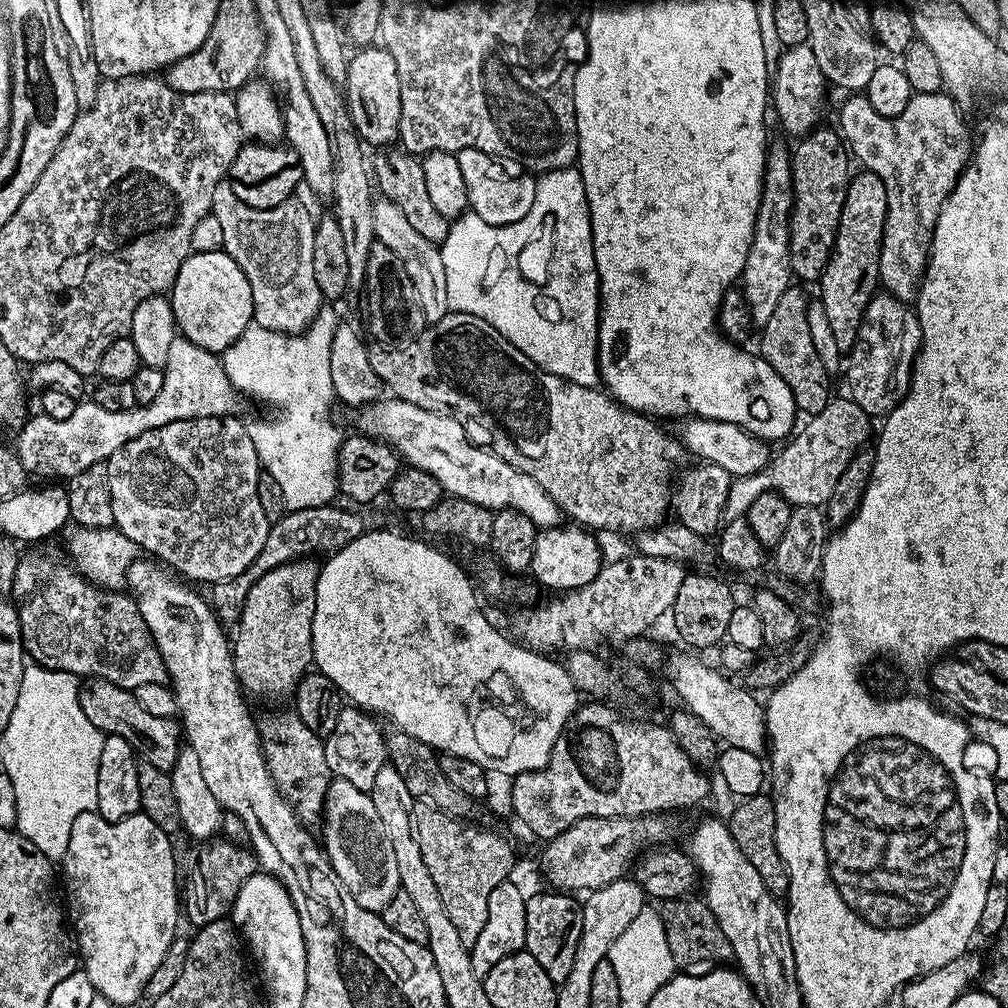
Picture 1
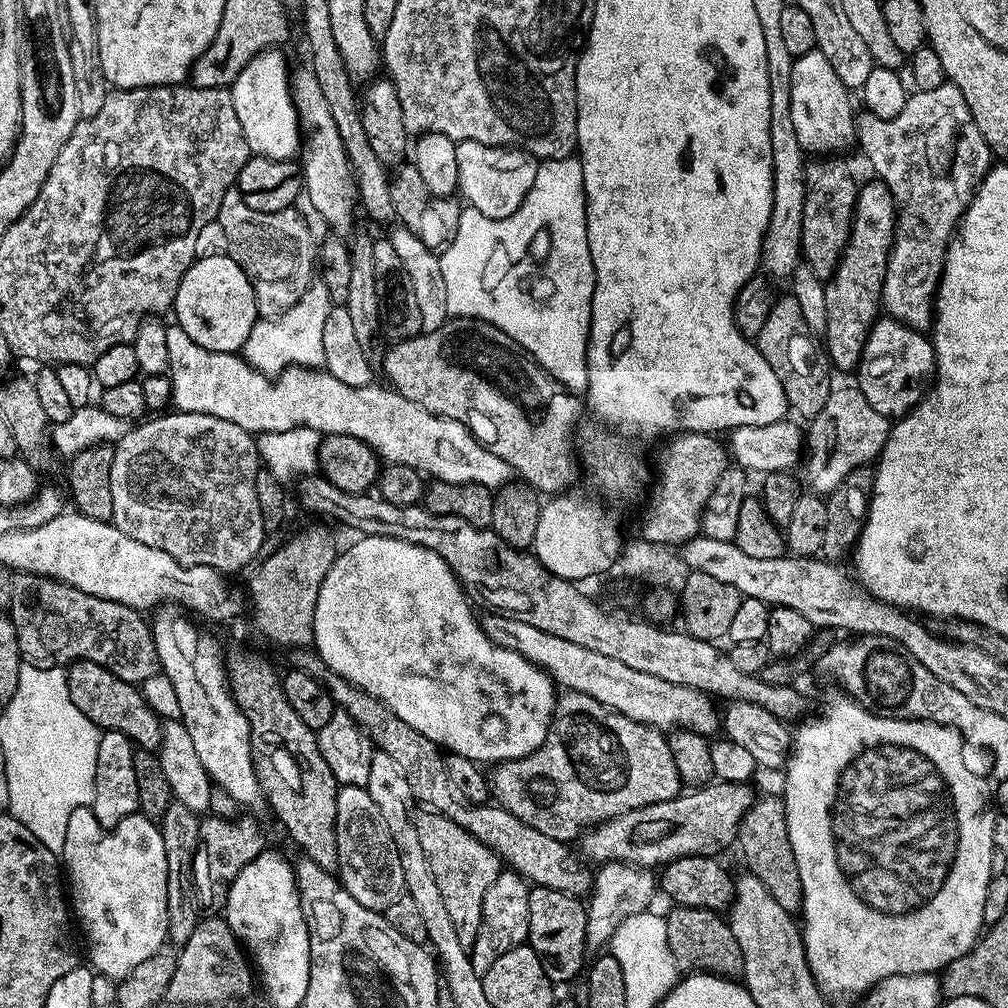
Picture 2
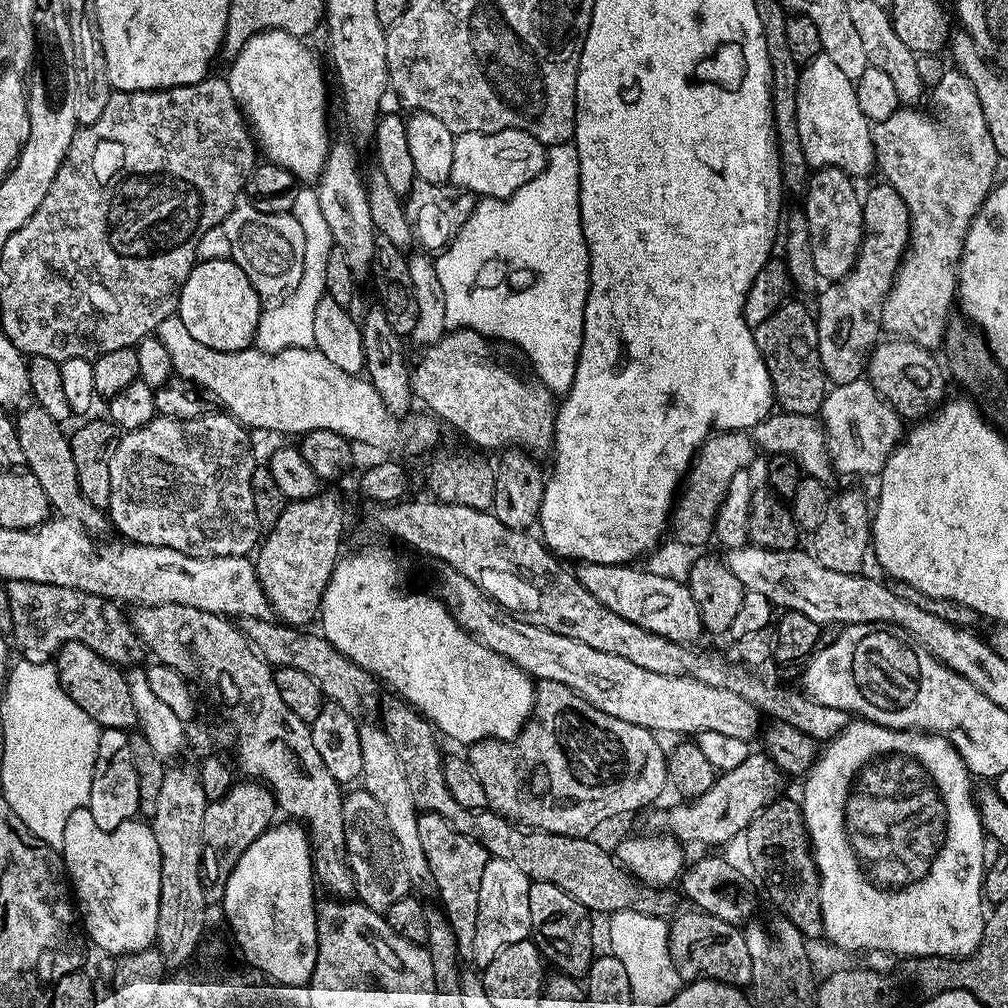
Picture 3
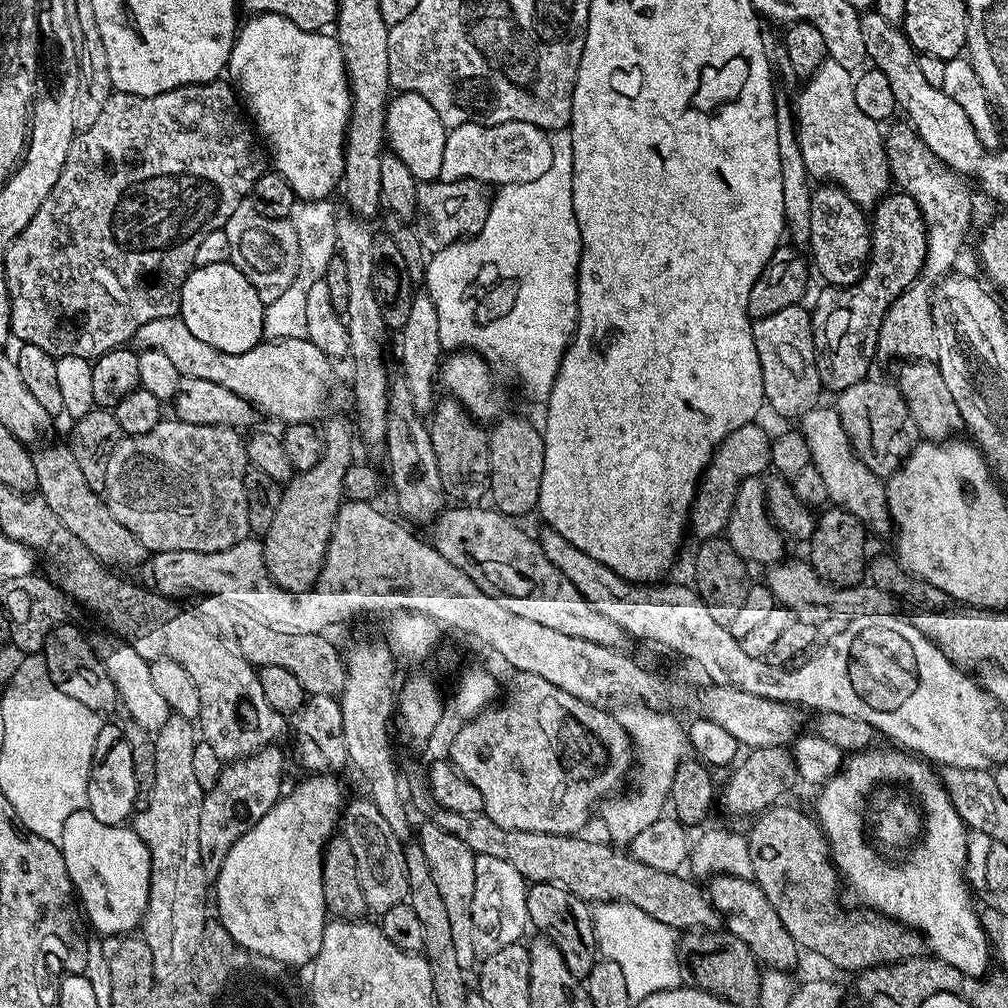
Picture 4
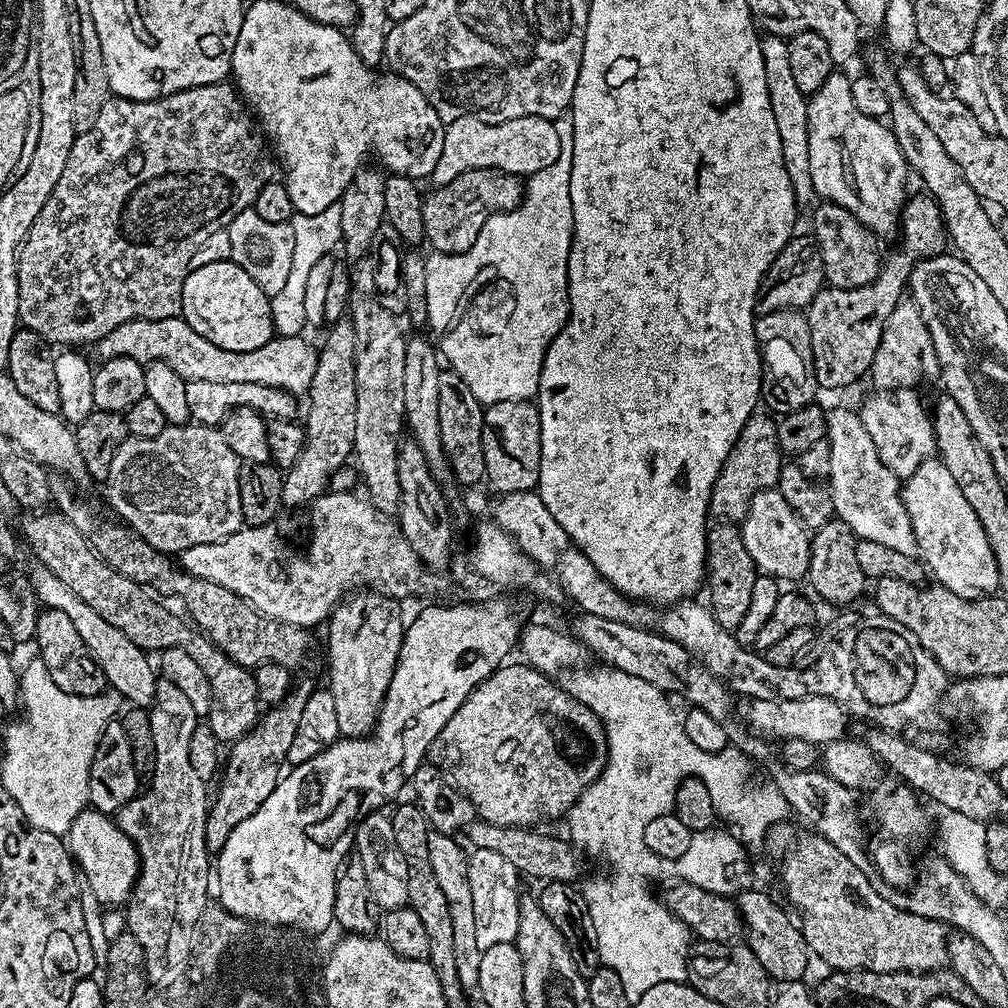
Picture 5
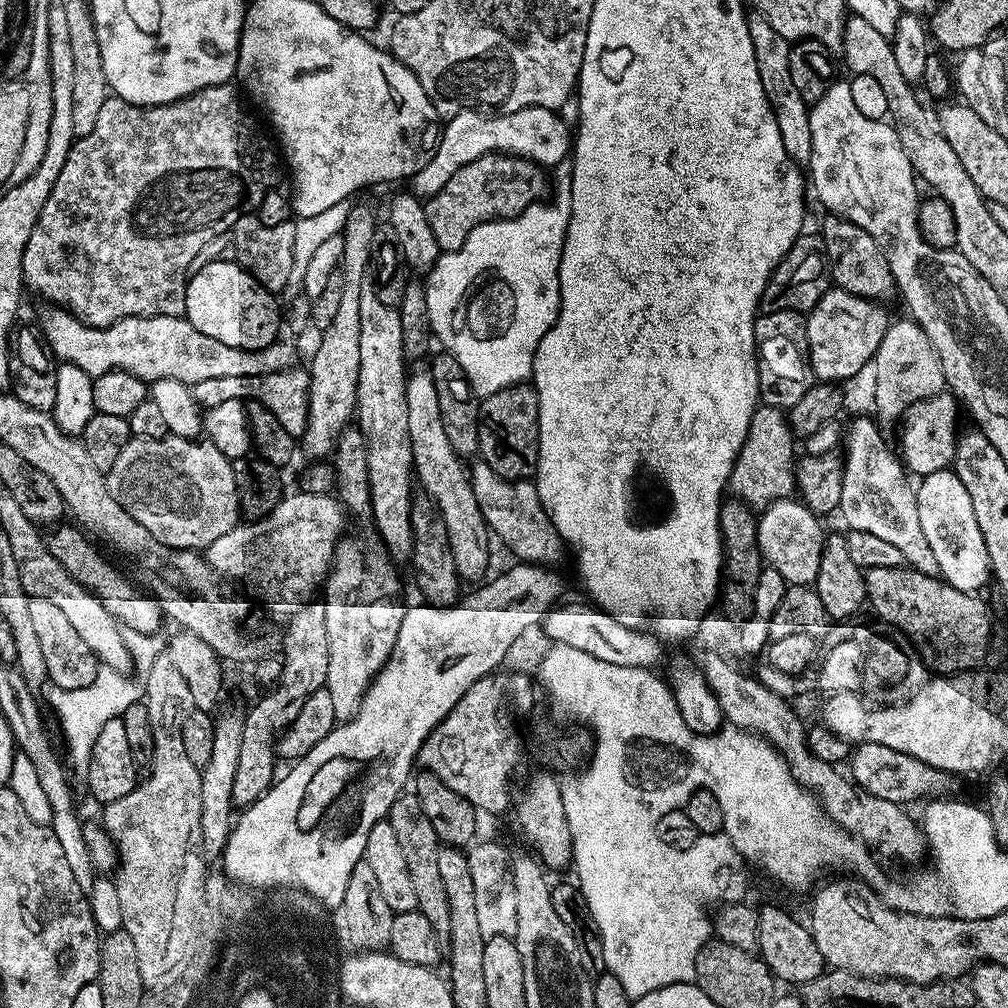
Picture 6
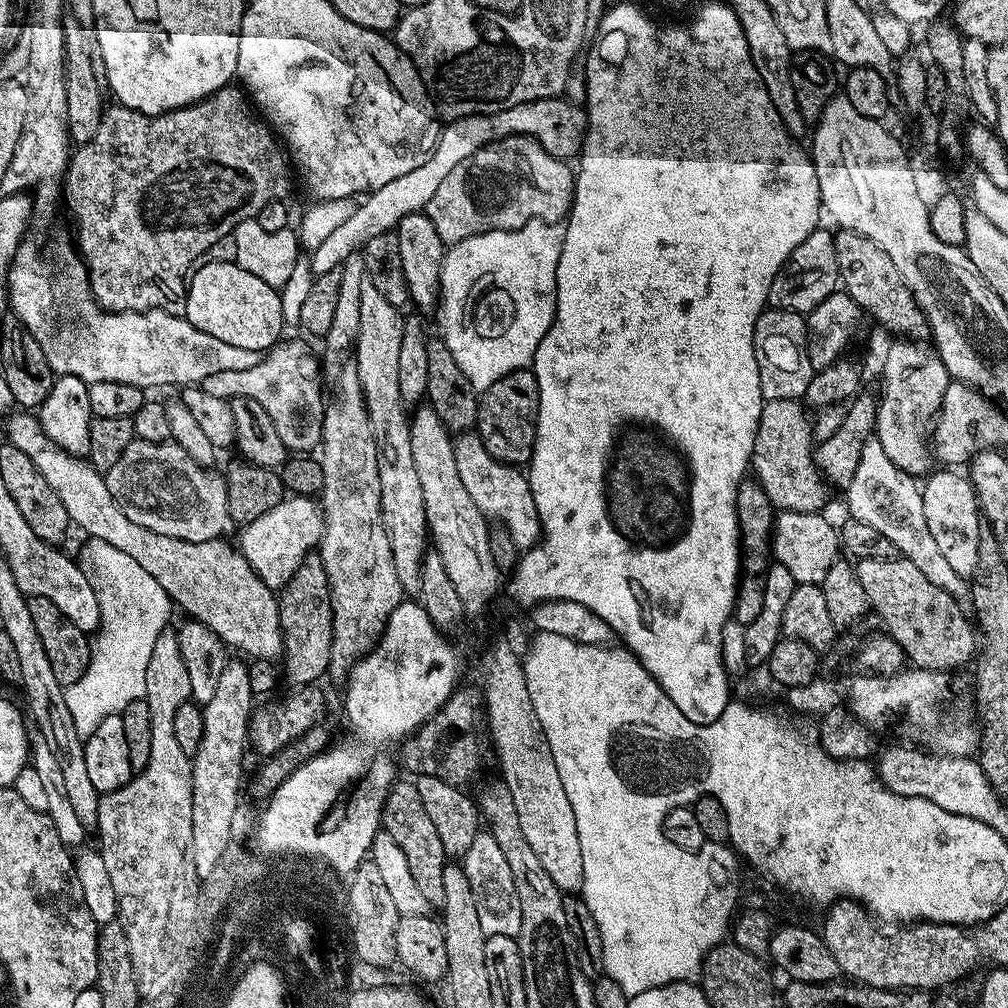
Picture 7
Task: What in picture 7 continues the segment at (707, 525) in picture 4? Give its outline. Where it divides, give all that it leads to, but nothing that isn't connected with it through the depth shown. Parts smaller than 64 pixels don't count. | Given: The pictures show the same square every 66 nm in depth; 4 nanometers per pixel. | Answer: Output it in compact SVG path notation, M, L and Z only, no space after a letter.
M765 400L762 414L758 418L758 430L754 438L754 450L750 461L750 472L755 483L770 498L773 509L780 512L820 512L828 500L830 488L822 479L814 459L812 421L805 405L800 400Z

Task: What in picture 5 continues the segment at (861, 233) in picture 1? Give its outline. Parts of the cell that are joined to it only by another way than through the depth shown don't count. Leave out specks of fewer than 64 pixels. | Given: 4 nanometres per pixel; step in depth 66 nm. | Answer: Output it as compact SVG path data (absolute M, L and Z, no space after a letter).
M912 194L905 199L898 232L901 237L904 235L904 245L883 257L878 278L874 278L872 284L857 288L825 286L806 309L814 354L814 374L821 389L848 388L855 380L863 376L865 379L871 373L886 318L894 314L894 306L898 306L905 295L913 266L921 258L943 253L950 244L944 227L944 215L936 199L927 194Z

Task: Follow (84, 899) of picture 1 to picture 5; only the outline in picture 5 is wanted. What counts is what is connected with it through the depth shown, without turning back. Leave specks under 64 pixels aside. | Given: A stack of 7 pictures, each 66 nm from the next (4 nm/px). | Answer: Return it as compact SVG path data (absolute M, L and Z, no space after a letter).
M85 810L74 818L70 826L66 843L82 873L83 883L88 884L97 896L97 902L102 906L127 905L132 888L136 885L136 875L140 872L140 855L136 852L136 844L116 824L115 819L109 813Z

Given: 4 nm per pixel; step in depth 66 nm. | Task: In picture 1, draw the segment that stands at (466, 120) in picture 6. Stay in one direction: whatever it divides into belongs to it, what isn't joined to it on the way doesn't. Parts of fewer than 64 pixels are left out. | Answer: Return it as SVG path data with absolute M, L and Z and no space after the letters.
M467 148L456 153L458 167L462 169L462 178L466 182L468 206L471 211L482 218L482 222L490 222L494 226L506 226L526 218L530 214L530 206L534 206L537 177L532 174L515 176L507 172L505 165L499 159L487 156L473 148Z

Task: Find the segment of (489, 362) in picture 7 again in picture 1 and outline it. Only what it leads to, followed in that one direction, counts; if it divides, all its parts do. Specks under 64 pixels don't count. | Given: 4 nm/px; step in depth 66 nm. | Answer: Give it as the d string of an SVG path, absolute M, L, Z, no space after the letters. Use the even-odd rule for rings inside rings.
M579 167L559 168L553 172L543 173L536 181L534 206L530 206L530 214L526 214L526 218L522 218L518 222L500 226L500 232L496 232L496 226L494 225L488 228L488 225L491 223L482 222L482 218L478 218L478 214L471 210L465 212L463 216L455 217L455 219L451 221L451 224L452 229L442 236L442 242L447 244L448 248L445 248L442 243L439 245L443 259L443 268L446 269L447 297L451 311L461 312L462 314L474 314L478 318L490 322L490 326L494 326L494 330L498 330L498 334L502 334L502 338L506 338L514 346L518 346L518 350L522 354L526 354L526 358L533 360L542 370L546 370L550 374L558 374L558 378L566 378L578 386L586 386L587 388L597 387L597 385L601 383L600 363L598 362L600 279L596 273L596 263L594 262L592 215L588 209L588 199L586 198L586 190L584 189ZM540 232L544 232L544 236L548 236L548 240L552 240L552 232L556 232L556 240L560 240L560 276L556 276L556 272L552 272L552 256L556 256L556 248L552 248L552 244L548 244L548 292L540 292L540 288L532 288L532 284L528 284L528 280L520 280L520 272L516 272L516 256L520 253L520 248L524 248L524 244L528 244L528 240L532 240L532 236L540 236Z

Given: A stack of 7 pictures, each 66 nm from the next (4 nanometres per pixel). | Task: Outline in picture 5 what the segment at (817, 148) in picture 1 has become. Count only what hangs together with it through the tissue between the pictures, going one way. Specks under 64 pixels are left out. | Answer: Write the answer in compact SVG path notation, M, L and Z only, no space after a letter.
M820 202L812 210L810 235L820 247L825 281L833 288L857 288L872 284L874 278L878 278L882 263L881 241L876 233L858 222L850 210L837 204Z

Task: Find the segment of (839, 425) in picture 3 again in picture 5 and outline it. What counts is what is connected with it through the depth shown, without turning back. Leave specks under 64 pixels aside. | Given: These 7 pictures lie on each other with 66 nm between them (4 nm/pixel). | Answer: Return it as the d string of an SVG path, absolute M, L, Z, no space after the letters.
M898 388L895 390L880 390L872 396L864 405L858 408L862 426L866 428L866 434L874 438L874 446L878 450L878 458L894 473L895 476L907 478L918 470L926 460L931 460L937 455L936 435L929 409L924 409L924 404L920 401L919 391L916 388Z

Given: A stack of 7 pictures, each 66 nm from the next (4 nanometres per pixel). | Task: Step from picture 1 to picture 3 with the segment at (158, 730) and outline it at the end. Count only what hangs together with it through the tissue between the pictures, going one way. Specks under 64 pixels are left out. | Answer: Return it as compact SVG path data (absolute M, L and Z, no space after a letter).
M71 640L61 646L56 651L54 663L62 690L79 708L90 714L93 722L101 728L132 730L137 727L128 677L117 665L94 654L94 650L90 650L90 646L86 646L81 640Z

